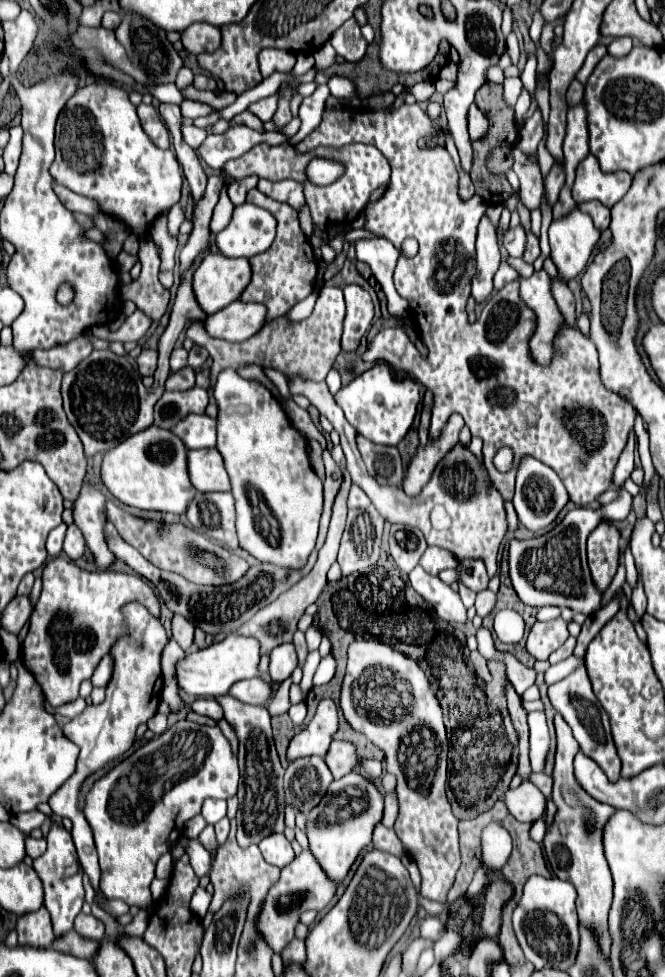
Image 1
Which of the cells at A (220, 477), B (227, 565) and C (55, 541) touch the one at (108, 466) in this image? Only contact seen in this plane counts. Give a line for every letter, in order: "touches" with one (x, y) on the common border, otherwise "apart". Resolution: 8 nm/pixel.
A: touches (188, 472)
B: touches (121, 504)
C: apart

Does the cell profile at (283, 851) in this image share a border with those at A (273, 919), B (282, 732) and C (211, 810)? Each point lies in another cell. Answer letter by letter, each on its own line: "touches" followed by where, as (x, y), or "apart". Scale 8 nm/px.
A: touches (288, 863)
B: apart
C: apart

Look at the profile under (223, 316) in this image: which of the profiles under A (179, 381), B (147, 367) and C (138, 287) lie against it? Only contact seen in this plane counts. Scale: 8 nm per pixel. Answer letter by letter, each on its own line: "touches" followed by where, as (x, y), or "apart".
A: apart
B: apart
C: apart

